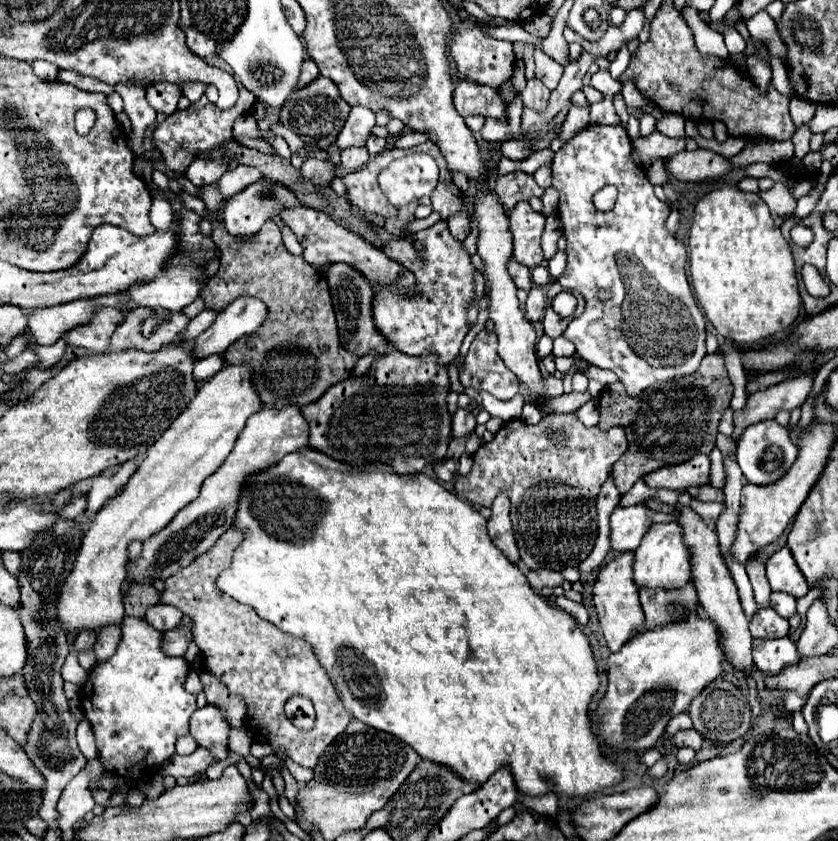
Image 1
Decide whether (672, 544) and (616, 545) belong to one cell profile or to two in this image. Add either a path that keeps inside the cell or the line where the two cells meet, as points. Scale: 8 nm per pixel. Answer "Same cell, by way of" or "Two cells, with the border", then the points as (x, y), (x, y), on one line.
Two cells, with the border (634, 552), (639, 548), (639, 545), (641, 544), (641, 541), (643, 540), (645, 533), (647, 533), (647, 531), (654, 524), (668, 523), (675, 520)

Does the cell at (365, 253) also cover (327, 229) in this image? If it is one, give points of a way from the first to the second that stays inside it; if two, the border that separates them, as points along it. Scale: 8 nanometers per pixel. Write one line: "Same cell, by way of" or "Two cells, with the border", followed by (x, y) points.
Same cell, by way of (344, 243)

